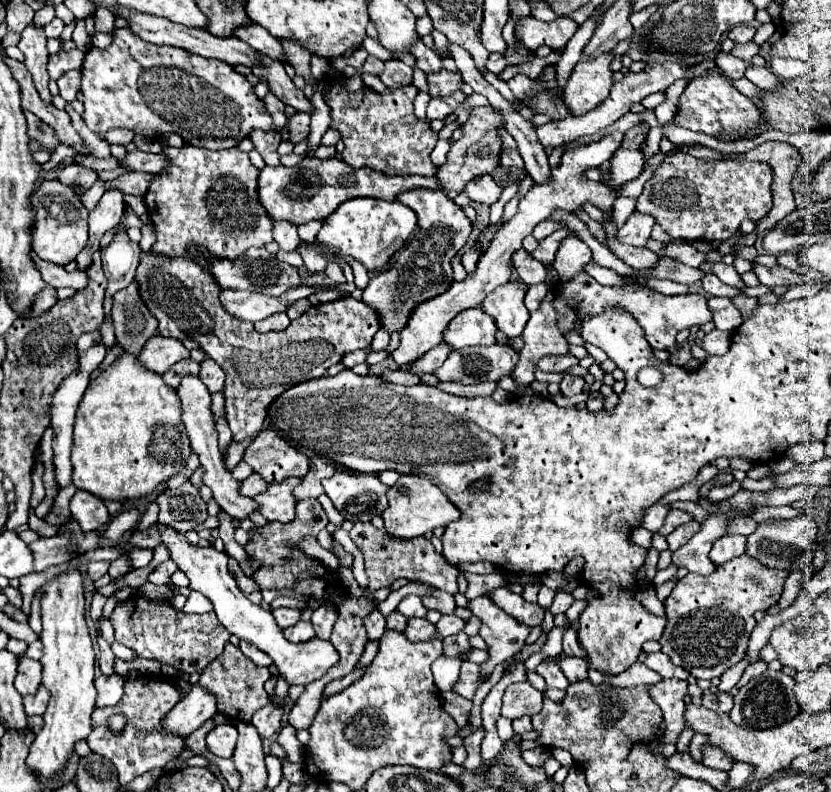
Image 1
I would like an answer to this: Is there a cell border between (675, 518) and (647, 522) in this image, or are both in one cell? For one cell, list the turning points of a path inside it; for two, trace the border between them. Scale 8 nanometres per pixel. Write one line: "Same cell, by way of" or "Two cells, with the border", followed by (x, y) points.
Two cells, with the border (659, 532), (659, 530), (662, 528), (662, 525), (664, 525), (666, 515), (669, 513), (669, 510), (671, 508)

